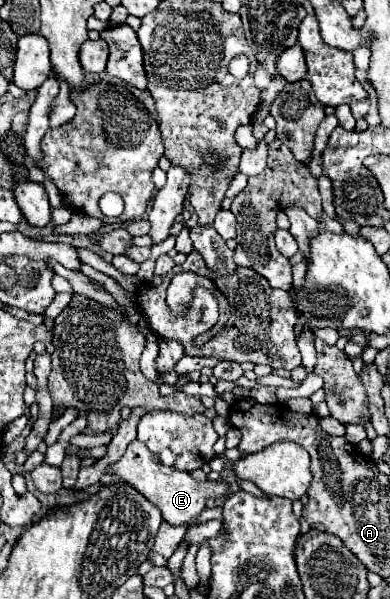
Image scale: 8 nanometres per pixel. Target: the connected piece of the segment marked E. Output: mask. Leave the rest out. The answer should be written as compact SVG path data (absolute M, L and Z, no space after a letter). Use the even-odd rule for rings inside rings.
M133 441L131 445L127 445L127 451L119 457L119 461L109 465L107 473L117 475L123 483L131 485L147 501L157 505L161 509L163 521L169 525L193 525L195 519L199 517L199 513L205 509L205 501L209 497L217 499L217 497L225 497L229 493L227 483L219 483L219 481L201 483L201 481L195 481L189 473L163 465L141 441Z

